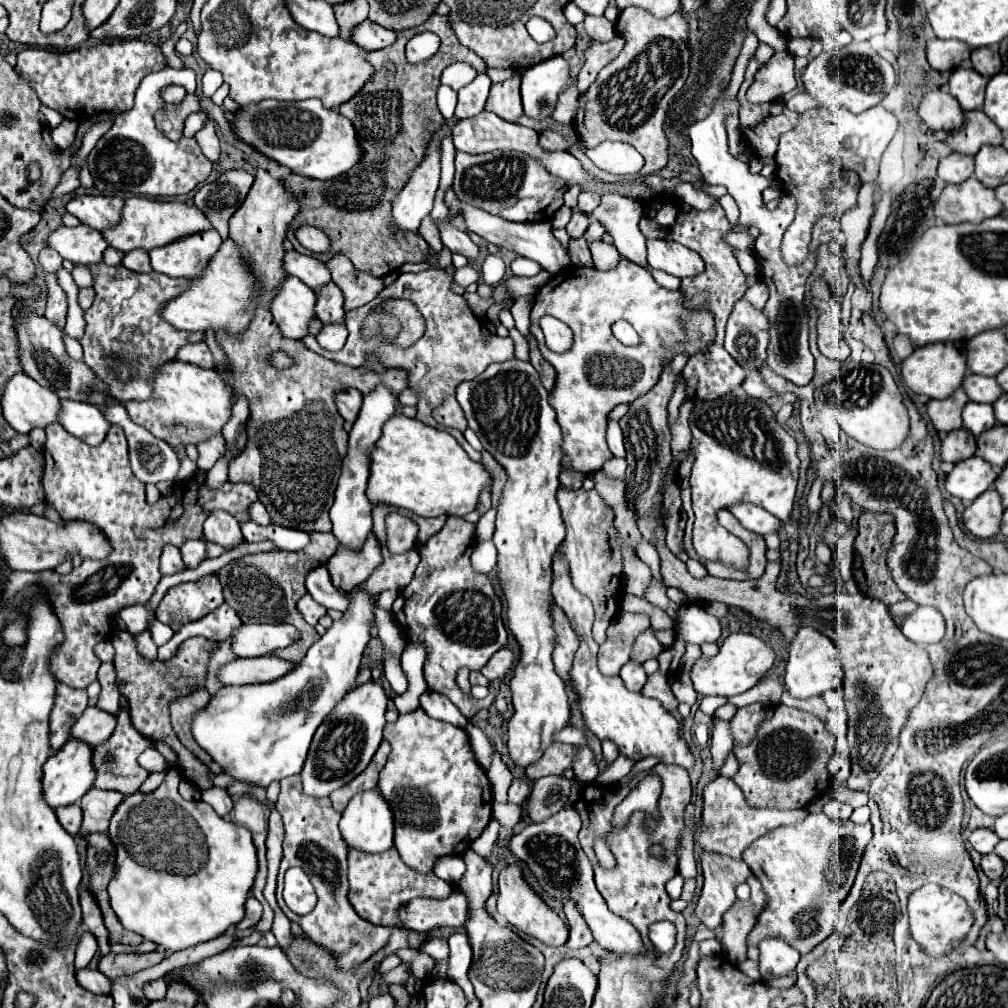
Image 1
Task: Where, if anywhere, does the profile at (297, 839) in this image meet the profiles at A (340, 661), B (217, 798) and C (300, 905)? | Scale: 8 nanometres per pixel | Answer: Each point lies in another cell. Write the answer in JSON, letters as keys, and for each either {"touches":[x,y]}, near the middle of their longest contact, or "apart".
{"A":{"touches":[289,775]},"B":"apart","C":{"touches":[310,883]}}

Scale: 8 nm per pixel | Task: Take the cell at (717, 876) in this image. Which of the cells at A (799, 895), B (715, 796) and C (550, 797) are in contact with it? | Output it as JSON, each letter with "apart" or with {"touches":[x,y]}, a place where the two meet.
{"A":{"touches":[747,865]},"B":{"touches":[723,855]},"C":"apart"}

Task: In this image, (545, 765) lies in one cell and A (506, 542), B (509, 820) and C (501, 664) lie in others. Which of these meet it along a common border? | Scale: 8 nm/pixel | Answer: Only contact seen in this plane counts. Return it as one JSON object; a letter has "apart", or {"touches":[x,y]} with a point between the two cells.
{"A":{"touches":[540,756]},"B":"apart","C":"apart"}

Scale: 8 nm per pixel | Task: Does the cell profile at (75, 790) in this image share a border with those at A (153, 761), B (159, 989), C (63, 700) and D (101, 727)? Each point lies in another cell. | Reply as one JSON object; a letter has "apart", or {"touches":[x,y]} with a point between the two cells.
{"A":"apart","B":"apart","C":{"touches":[62,746]},"D":{"touches":[82,740]}}

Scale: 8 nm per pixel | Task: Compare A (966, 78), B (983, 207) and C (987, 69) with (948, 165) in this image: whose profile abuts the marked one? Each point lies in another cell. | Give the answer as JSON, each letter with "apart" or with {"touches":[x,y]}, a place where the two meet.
{"A":"apart","B":{"touches":[960,182]},"C":"apart"}

